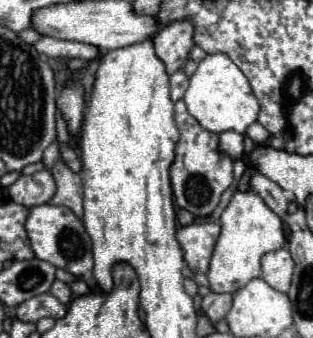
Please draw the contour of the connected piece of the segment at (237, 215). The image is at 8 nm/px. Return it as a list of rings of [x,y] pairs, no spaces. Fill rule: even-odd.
[[[235,192],[229,206],[221,214],[221,236],[211,256],[207,272],[209,288],[217,294],[235,294],[249,280],[261,274],[261,256],[285,246],[283,222],[267,208],[267,204],[255,192]]]

